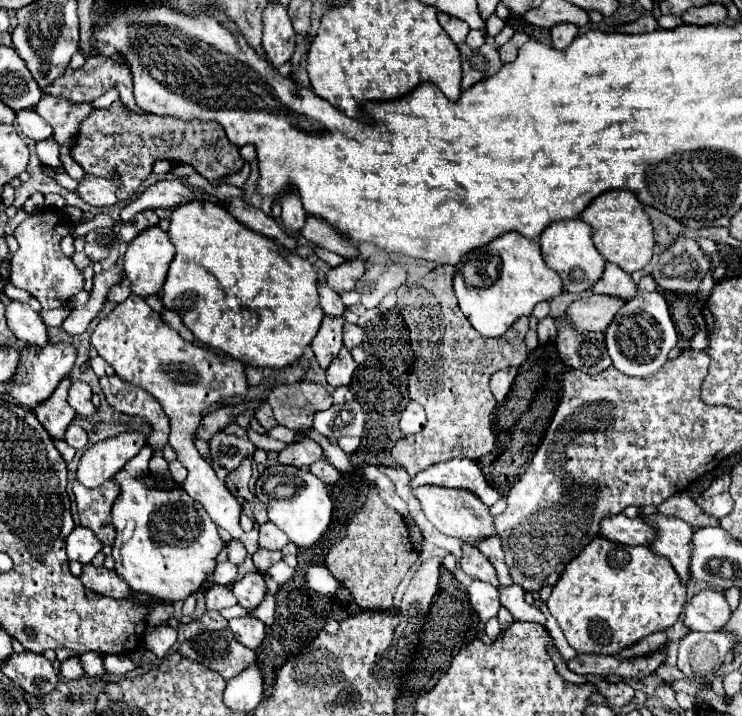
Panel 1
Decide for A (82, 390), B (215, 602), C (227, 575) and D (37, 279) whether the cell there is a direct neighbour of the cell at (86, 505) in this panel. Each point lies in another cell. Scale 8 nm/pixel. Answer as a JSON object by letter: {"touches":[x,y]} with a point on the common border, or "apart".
{"A":"apart","B":"apart","C":"apart","D":"apart"}

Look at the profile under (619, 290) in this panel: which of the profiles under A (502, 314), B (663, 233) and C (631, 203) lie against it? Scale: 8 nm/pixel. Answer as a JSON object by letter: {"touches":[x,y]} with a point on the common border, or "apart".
{"A":"apart","B":"apart","C":{"touches":[619,266]}}

